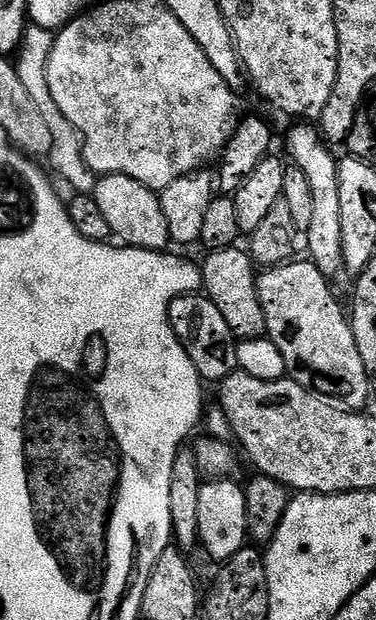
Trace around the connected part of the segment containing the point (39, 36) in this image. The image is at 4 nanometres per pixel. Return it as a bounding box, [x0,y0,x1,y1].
[16,24,96,194]

